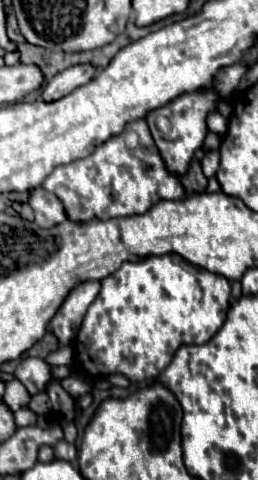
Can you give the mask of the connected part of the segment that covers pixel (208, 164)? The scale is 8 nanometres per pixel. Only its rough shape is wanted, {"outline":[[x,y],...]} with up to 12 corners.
{"outline":[[216,150],[204,154],[202,170],[206,178],[212,178],[218,170]]}

